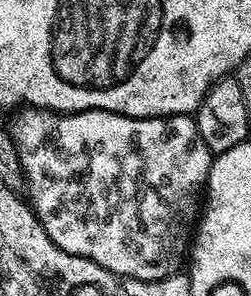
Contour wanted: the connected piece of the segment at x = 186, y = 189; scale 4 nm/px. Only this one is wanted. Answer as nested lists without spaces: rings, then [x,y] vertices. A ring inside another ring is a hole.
[[[36,110],[31,114],[33,116],[20,128],[20,138],[18,136],[20,168],[28,175],[28,184],[33,196],[31,199],[40,225],[44,227],[46,234],[50,234],[52,241],[62,250],[98,262],[98,266],[110,270],[115,276],[127,276],[129,280],[164,280],[167,276],[177,275],[190,252],[190,241],[198,224],[198,213],[201,211],[202,197],[206,192],[208,172],[214,159],[214,153],[208,149],[206,142],[202,142],[202,134],[198,134],[195,119],[191,115],[186,115],[136,120],[132,116],[123,116],[106,110],[67,114]]]

